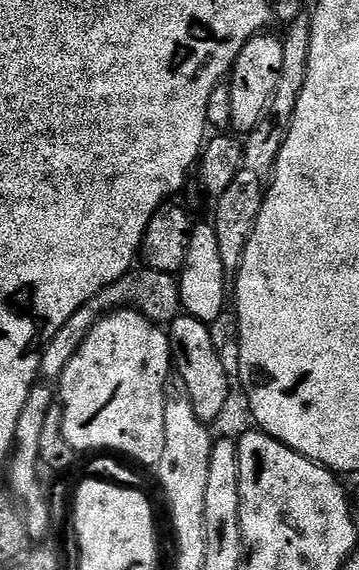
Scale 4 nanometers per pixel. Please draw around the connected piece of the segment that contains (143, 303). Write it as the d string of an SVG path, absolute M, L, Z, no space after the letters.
M135 268L120 280L108 284L108 288L104 288L99 294L92 296L92 300L83 304L65 322L64 328L60 328L60 332L56 332L56 336L52 336L52 340L48 340L48 344L42 350L41 377L47 383L57 383L62 377L64 368L68 368L68 360L72 360L72 356L76 356L76 352L80 352L80 344L84 344L88 332L92 332L92 328L101 320L103 314L110 314L113 310L123 308L135 310L150 322L159 324L173 322L179 314L183 313L177 277L172 274L161 274L155 270Z

